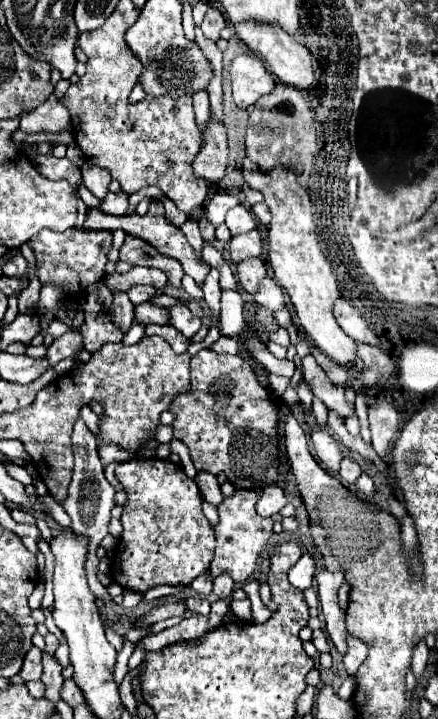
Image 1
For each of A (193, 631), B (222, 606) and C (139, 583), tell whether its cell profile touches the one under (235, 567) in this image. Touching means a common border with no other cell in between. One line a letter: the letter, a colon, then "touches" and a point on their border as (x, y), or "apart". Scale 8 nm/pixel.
A: apart
B: apart
C: touches (214, 548)

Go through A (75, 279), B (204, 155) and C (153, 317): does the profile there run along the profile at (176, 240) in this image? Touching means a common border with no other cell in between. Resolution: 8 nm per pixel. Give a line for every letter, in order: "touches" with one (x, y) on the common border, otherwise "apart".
A: touches (96, 230)
B: apart
C: apart

